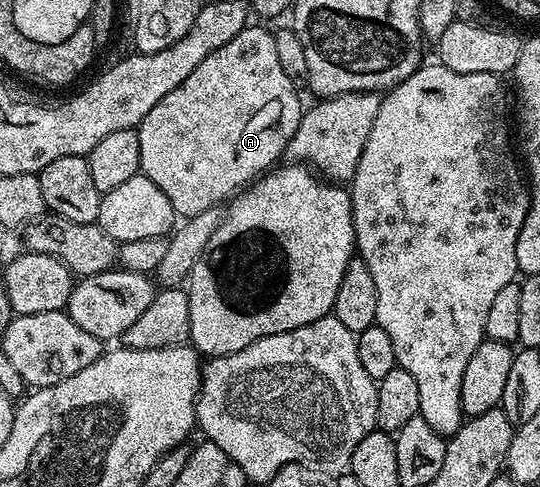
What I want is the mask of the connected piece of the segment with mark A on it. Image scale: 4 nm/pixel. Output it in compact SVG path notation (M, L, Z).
M245 27L239 34L235 34L235 38L231 38L231 42L219 46L219 50L215 50L215 54L203 58L203 62L199 62L199 66L195 66L195 70L191 70L191 74L187 74L187 78L183 78L183 82L179 82L179 86L175 86L175 90L168 92L143 117L137 128L139 150L141 151L141 172L151 182L155 182L155 186L159 186L159 190L163 190L163 194L167 194L167 202L171 202L173 211L178 217L188 218L195 214L203 214L203 210L208 208L216 208L222 203L220 200L228 201L238 190L244 189L250 182L256 181L262 174L268 173L280 161L277 159L283 156L288 149L289 139L293 137L301 121L303 103L301 104L300 98L297 97L298 89L289 81L287 74L283 74L283 66L279 66L273 32L270 29L253 27Z

